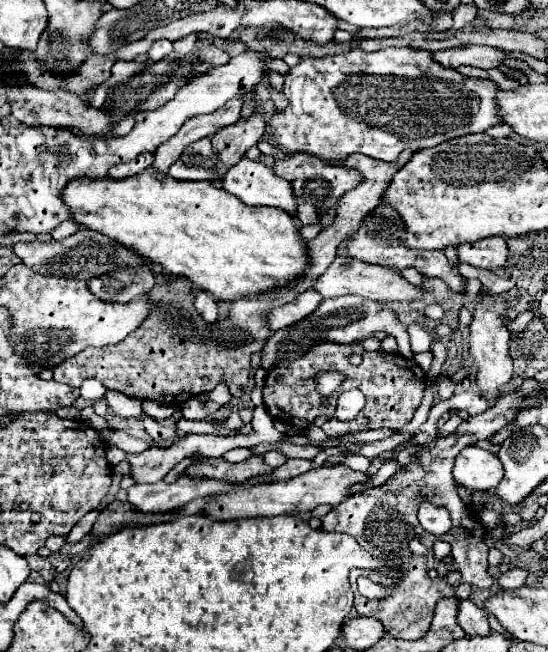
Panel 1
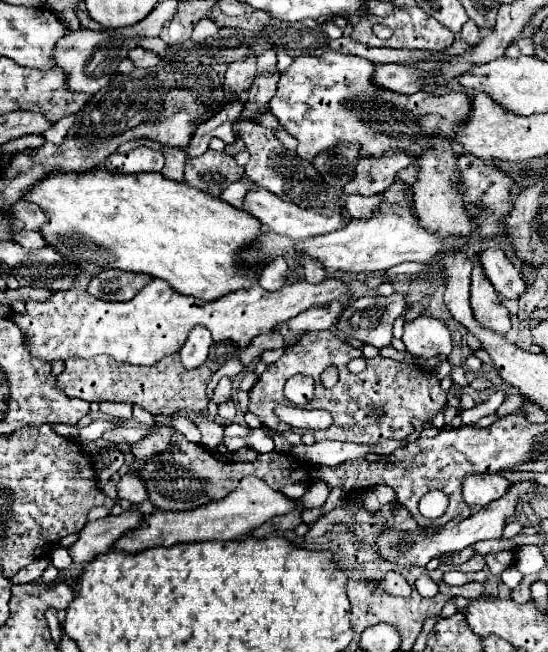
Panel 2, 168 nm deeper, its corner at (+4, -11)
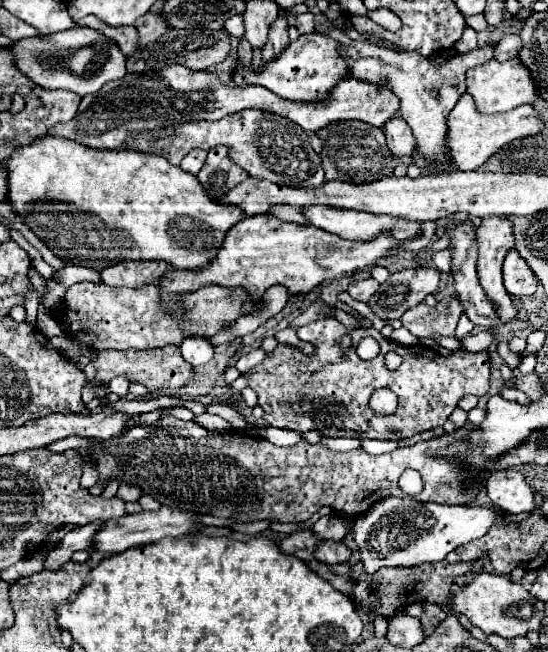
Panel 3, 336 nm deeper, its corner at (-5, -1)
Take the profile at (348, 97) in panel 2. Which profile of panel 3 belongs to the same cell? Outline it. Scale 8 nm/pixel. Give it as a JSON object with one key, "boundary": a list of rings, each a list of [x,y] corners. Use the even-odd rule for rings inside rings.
{"boundary":[[[303,34],[299,40],[291,42],[291,46],[285,48],[285,54],[281,58],[275,58],[269,64],[259,66],[259,70],[253,70],[253,66],[237,66],[233,82],[243,84],[259,84],[271,90],[273,94],[293,100],[293,102],[319,102],[327,100],[331,96],[331,90],[345,78],[349,78],[349,66],[347,58],[341,54],[341,44],[325,34]]]}

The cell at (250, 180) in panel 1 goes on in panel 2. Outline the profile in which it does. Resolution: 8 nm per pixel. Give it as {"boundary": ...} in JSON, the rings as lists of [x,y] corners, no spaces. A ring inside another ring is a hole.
{"boundary":[[[256,188],[256,190],[248,190],[246,200],[244,200],[244,210],[250,212],[252,216],[256,216],[260,222],[264,222],[266,228],[270,228],[272,232],[290,236],[290,238],[312,238],[312,236],[320,236],[320,234],[328,234],[334,230],[344,228],[344,224],[348,224],[348,220],[332,208],[300,208],[292,202],[284,202],[282,198],[270,194],[264,188]]]}

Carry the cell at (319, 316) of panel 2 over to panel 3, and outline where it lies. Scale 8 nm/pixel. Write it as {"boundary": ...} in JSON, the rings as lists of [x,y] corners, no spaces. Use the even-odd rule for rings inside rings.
{"boundary":[[[367,278],[367,280],[355,280],[349,284],[349,294],[353,300],[361,300],[361,302],[367,302],[375,290],[379,288],[379,284],[373,280],[373,278]]]}

